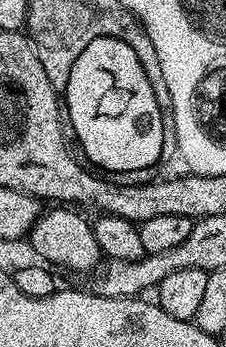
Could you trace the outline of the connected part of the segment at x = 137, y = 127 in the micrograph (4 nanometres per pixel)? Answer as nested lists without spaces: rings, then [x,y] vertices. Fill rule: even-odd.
[[[111,38],[93,40],[73,64],[68,85],[71,112],[75,120],[71,133],[76,136],[78,149],[83,149],[82,157],[92,167],[100,166],[95,168],[100,171],[107,170],[103,172],[121,173],[133,172],[134,169],[149,169],[156,165],[155,161],[163,154],[165,110],[164,107],[163,110],[159,107],[157,88],[149,84],[141,60],[128,44]]]

